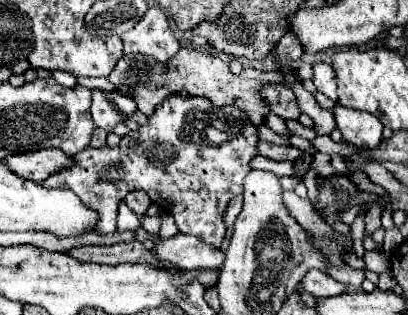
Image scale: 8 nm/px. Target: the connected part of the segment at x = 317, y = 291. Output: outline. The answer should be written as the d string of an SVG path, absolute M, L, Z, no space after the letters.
M309 269L297 285L297 293L303 293L303 291L319 299L319 297L333 297L333 295L345 293L347 285L331 279L327 273L319 269Z

